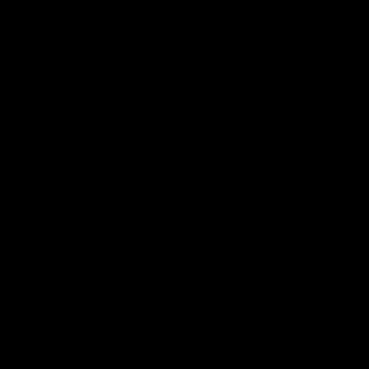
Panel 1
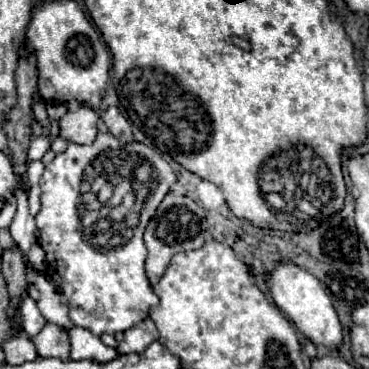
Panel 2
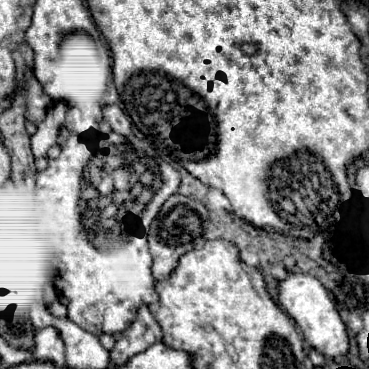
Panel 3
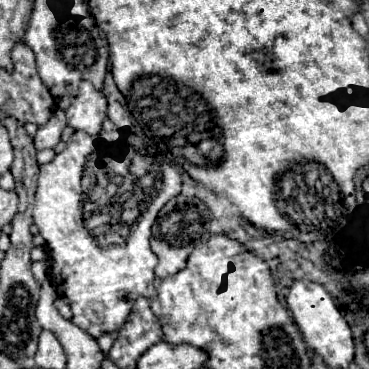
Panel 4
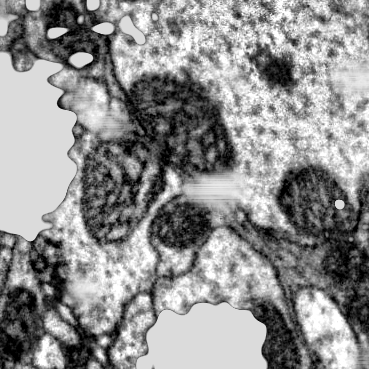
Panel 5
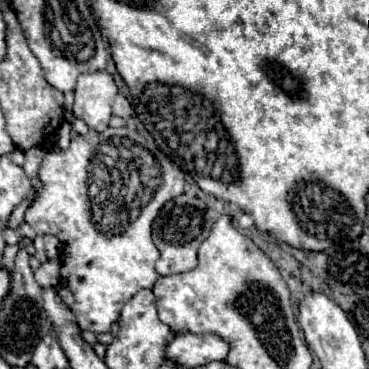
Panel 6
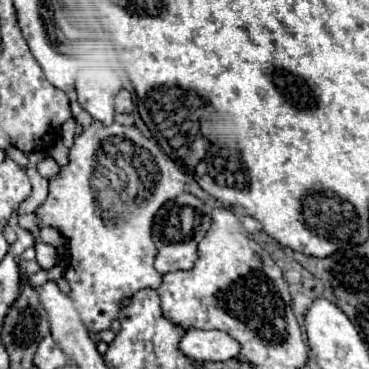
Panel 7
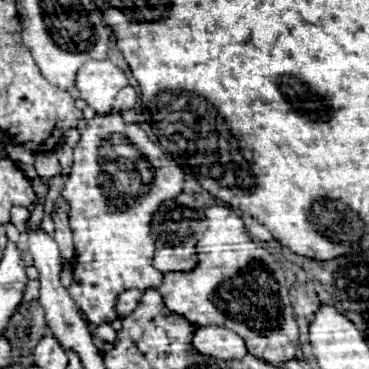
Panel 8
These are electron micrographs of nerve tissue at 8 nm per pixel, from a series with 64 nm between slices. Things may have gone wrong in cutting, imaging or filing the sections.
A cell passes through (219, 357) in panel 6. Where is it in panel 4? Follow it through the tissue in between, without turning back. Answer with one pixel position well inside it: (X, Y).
(163, 363)

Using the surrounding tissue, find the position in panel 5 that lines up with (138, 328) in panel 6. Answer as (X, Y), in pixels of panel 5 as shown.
(138, 328)

